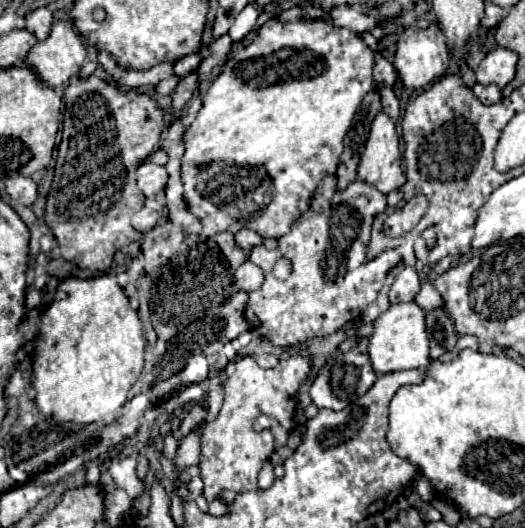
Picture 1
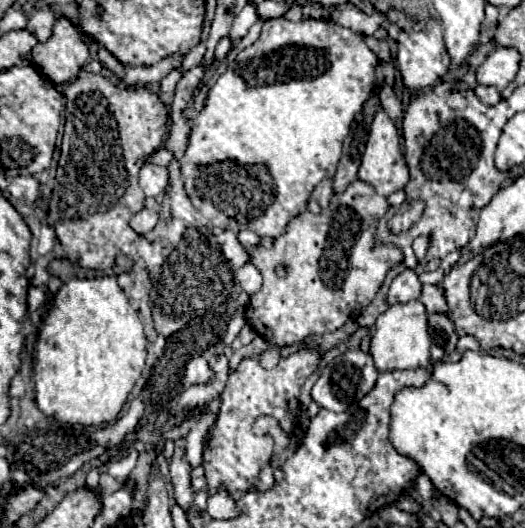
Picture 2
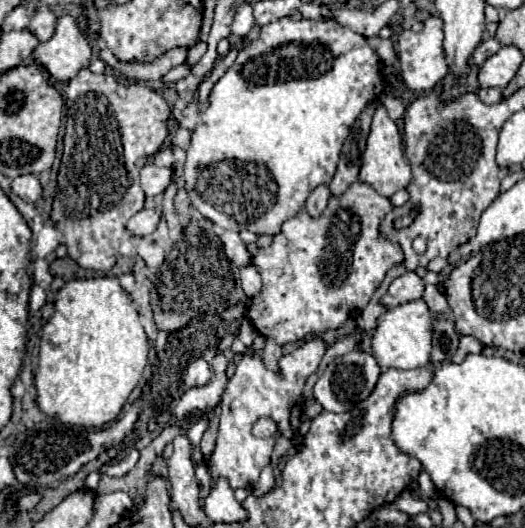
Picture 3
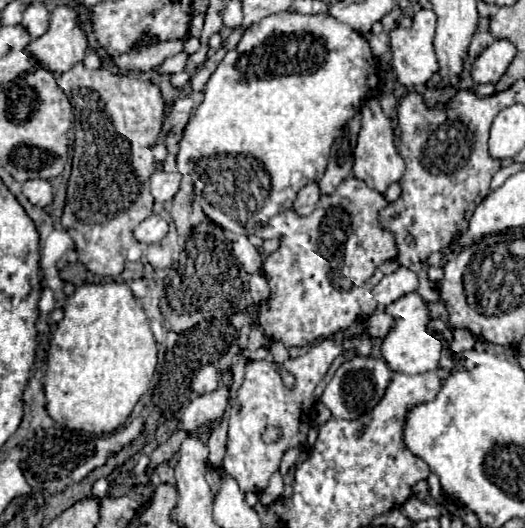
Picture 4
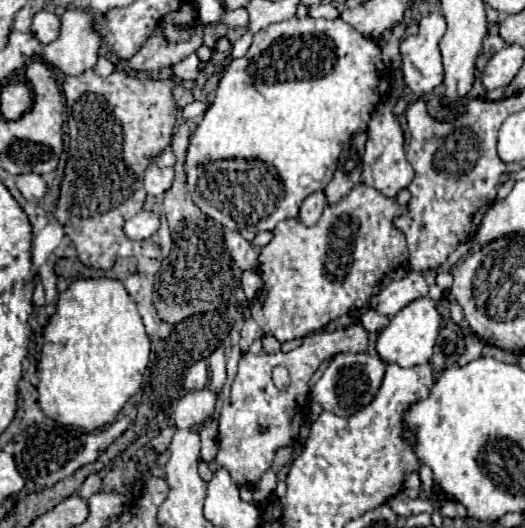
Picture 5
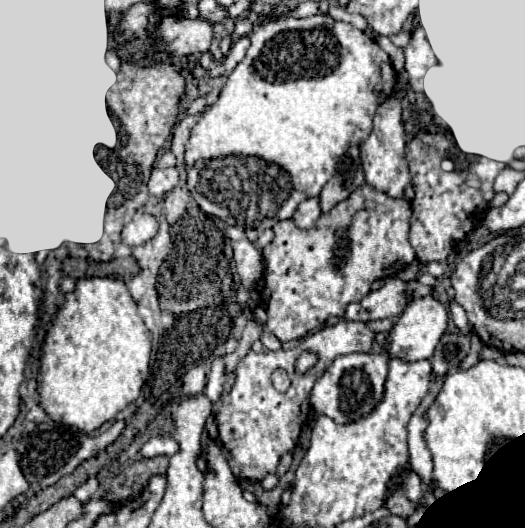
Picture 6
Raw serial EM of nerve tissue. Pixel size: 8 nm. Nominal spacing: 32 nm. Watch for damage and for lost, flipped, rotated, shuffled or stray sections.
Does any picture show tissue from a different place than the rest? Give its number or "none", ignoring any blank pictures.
none

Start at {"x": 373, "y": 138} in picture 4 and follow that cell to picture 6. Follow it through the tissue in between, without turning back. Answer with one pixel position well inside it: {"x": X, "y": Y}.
{"x": 386, "y": 169}

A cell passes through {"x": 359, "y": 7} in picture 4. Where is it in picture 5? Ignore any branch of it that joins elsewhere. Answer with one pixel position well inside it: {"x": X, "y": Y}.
{"x": 385, "y": 11}

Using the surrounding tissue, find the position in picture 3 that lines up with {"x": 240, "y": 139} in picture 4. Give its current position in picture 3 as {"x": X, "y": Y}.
{"x": 248, "y": 144}

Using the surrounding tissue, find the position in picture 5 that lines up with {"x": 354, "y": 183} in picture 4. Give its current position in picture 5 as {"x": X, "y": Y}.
{"x": 362, "y": 188}

